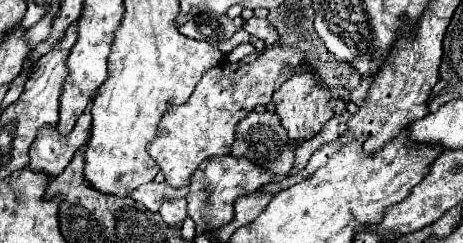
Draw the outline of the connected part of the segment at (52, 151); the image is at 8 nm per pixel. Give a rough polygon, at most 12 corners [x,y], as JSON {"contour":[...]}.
{"contour":[[85,110],[69,134],[43,126],[31,168],[55,178],[91,136]]}

